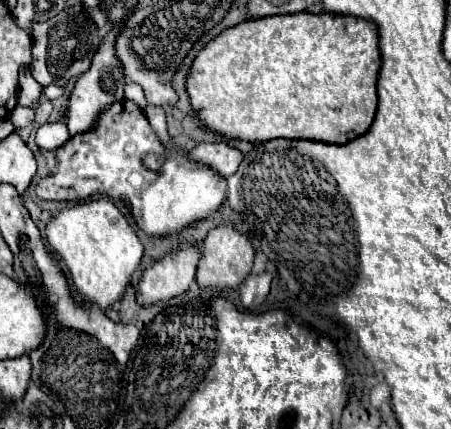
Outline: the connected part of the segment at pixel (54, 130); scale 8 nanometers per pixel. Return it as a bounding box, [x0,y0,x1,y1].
[36,121,70,151]

